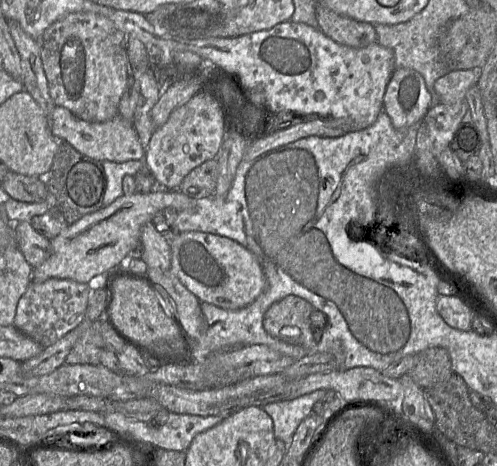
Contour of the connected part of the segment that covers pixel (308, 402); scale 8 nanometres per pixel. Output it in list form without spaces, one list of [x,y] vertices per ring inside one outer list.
[[[316,390],[293,399],[282,399],[262,406],[273,420],[276,439],[289,445],[299,424],[313,412],[314,404],[323,399],[325,393],[326,390]]]

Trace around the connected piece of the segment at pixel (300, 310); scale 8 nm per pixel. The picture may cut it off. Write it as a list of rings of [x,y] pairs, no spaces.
[[[288,295],[265,312],[263,326],[268,334],[291,345],[302,347],[306,355],[317,353],[310,315],[314,307],[305,299]]]

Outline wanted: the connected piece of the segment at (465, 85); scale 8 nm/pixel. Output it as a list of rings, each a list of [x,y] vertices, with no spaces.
[[[481,68],[449,71],[434,84],[437,100],[444,104],[464,101],[467,91],[477,84],[480,76]]]

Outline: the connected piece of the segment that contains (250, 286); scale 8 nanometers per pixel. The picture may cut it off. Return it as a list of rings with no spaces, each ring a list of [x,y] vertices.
[[[180,232],[170,242],[171,269],[200,301],[236,310],[255,301],[266,288],[262,267],[253,253],[236,241],[206,232]]]

